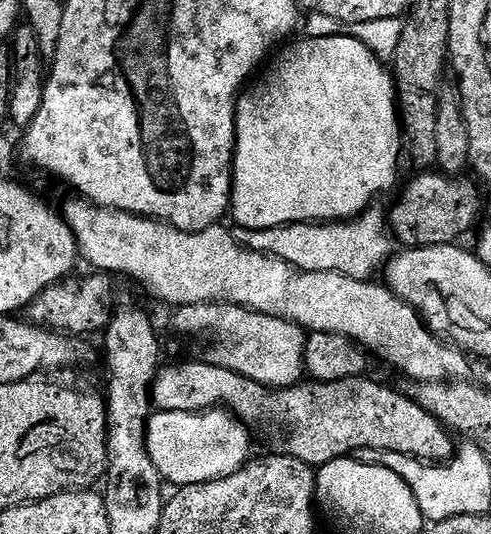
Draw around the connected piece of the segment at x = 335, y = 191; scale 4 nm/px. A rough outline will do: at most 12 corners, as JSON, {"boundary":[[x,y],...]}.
{"boundary":[[348,33],[237,100],[243,230],[356,218],[397,182],[390,67]]}

